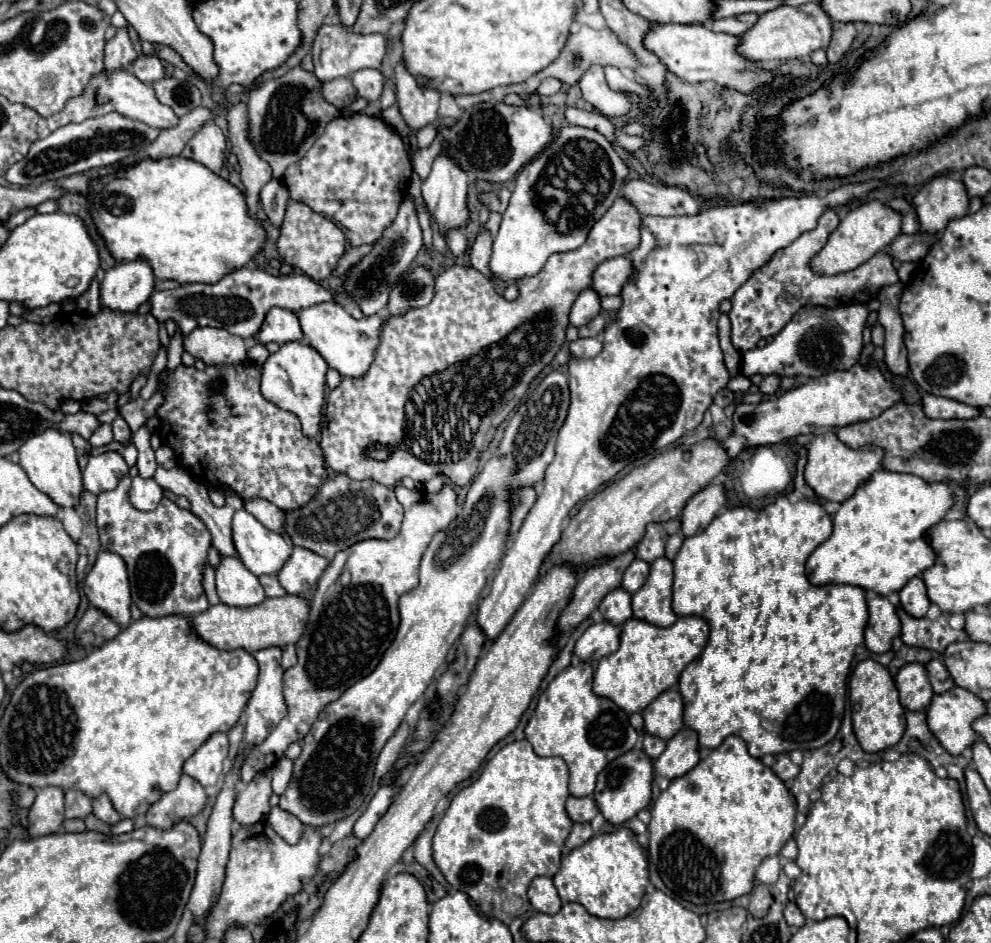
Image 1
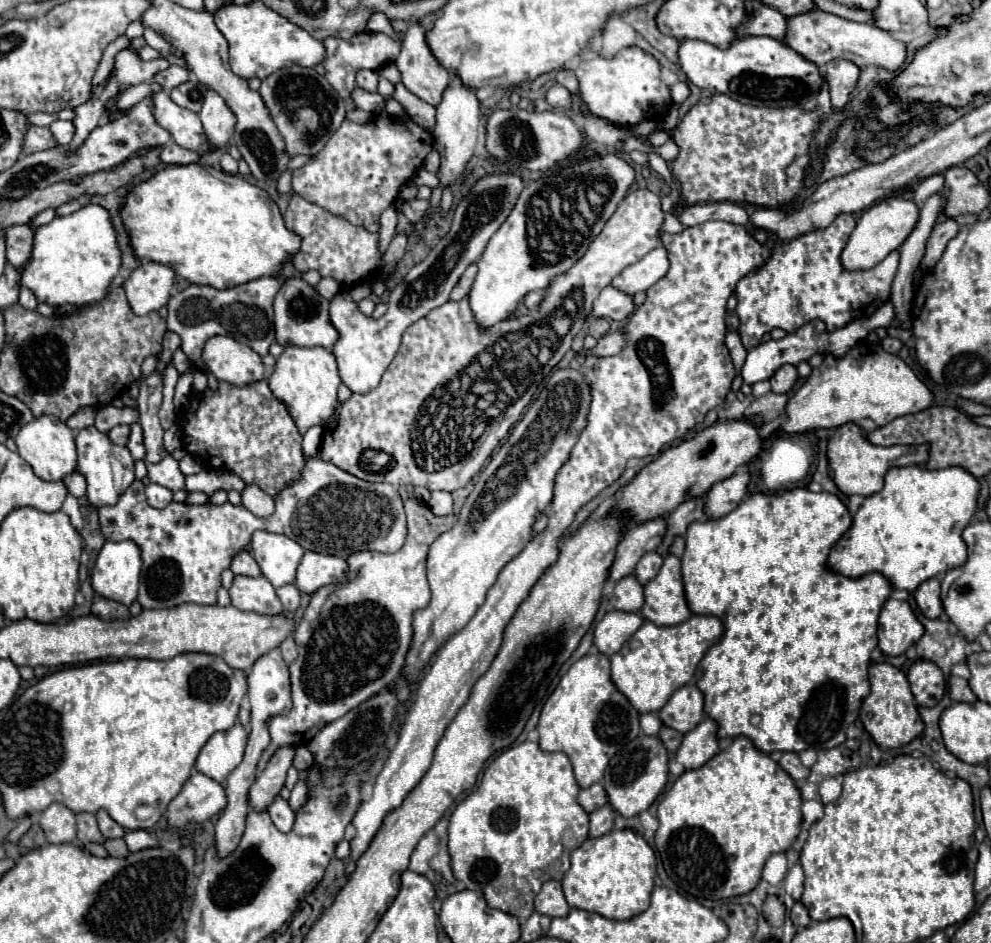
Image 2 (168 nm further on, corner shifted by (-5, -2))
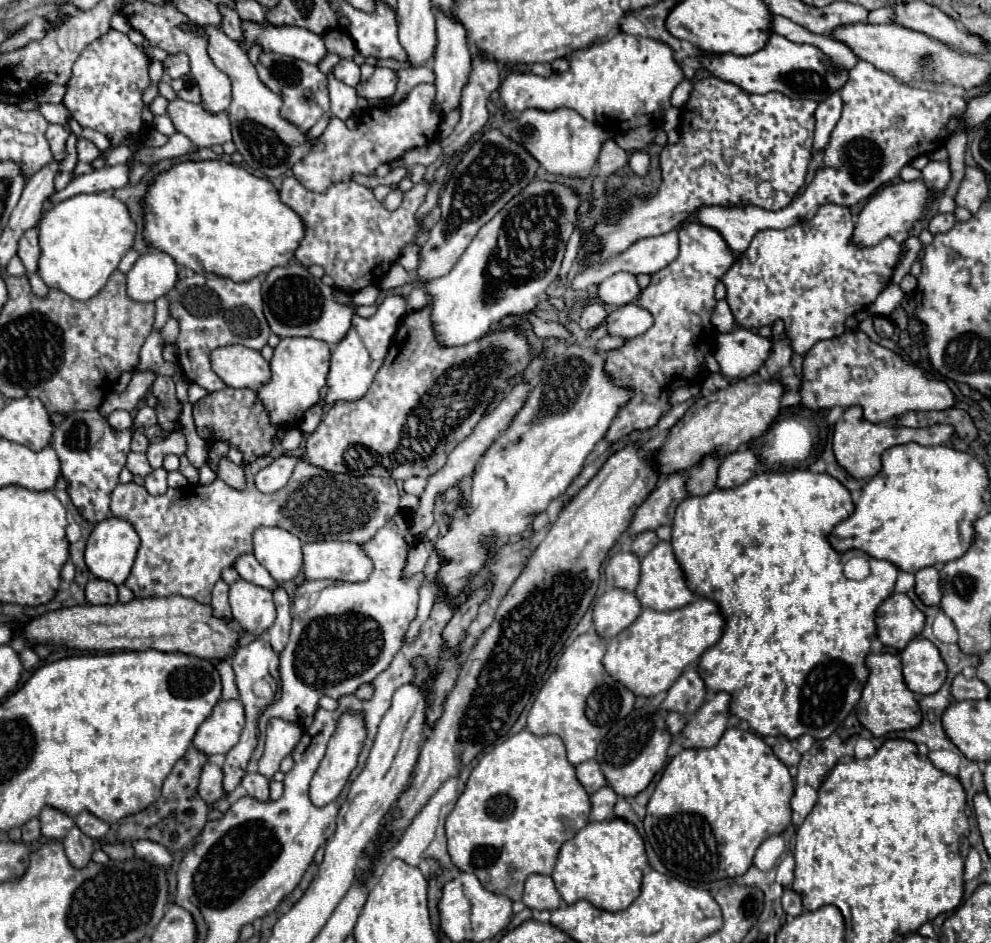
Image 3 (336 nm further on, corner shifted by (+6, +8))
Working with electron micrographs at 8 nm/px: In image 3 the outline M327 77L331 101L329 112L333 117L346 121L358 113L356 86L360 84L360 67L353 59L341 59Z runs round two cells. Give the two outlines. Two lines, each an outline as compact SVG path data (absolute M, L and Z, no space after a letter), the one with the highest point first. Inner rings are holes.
M341 59L332 69L331 73L333 73L335 79L349 85L349 87L356 88L360 84L360 67L353 59Z
M327 73L328 90L331 101L329 112L333 117L338 117L341 121L350 119L357 112L358 94L356 88L349 87L334 78L333 73Z

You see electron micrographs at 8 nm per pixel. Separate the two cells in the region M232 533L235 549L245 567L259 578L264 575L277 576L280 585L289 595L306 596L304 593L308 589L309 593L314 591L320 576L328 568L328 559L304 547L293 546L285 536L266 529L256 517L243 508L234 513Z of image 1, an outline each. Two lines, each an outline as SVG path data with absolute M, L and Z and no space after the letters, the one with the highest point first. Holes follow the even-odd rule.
M243 508L234 513L232 533L240 561L259 578L264 575L277 576L293 553L293 544L285 536L266 529L256 517Z
M293 546L293 553L279 571L277 578L287 594L306 596L304 593L308 589L309 593L314 591L328 565L328 559L317 553L304 547Z

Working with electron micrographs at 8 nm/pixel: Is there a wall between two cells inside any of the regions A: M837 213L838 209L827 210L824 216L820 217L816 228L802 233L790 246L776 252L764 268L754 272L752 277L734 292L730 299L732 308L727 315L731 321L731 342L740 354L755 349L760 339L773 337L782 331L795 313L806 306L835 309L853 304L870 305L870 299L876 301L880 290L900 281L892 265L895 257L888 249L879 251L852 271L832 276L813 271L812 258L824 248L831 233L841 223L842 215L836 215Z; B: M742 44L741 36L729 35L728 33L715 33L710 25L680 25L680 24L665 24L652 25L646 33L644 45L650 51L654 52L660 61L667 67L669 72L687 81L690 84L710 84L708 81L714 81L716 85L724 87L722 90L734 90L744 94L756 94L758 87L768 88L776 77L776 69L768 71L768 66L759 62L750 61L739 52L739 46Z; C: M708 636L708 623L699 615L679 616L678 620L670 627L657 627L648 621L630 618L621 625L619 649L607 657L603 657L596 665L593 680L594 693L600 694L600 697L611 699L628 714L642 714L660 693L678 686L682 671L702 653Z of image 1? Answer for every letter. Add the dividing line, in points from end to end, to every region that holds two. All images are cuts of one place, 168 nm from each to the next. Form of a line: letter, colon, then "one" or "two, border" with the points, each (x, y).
A: one
B: one
C: one

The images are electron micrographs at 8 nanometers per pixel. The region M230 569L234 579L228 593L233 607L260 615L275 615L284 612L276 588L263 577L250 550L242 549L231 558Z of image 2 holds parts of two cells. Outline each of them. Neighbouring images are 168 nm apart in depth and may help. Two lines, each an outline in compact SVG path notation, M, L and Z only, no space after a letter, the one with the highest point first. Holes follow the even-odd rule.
M242 549L231 558L230 569L234 575L246 575L257 578L261 575L261 570L255 558L252 557L250 550Z
M234 575L231 588L228 590L233 607L260 615L275 615L284 612L276 588L267 578L253 578L246 575Z

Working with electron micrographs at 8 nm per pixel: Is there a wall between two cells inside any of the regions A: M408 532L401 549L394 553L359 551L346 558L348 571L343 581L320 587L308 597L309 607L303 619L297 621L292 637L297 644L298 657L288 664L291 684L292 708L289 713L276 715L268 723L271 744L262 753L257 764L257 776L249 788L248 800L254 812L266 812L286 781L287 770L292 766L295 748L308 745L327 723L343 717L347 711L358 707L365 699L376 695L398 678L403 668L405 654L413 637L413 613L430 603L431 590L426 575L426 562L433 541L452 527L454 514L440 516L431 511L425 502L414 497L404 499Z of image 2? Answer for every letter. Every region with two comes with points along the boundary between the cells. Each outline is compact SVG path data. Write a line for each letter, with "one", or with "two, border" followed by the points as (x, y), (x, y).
A: two, border (294, 748), (290, 745), (281, 746), (270, 757), (263, 770), (257, 774)

